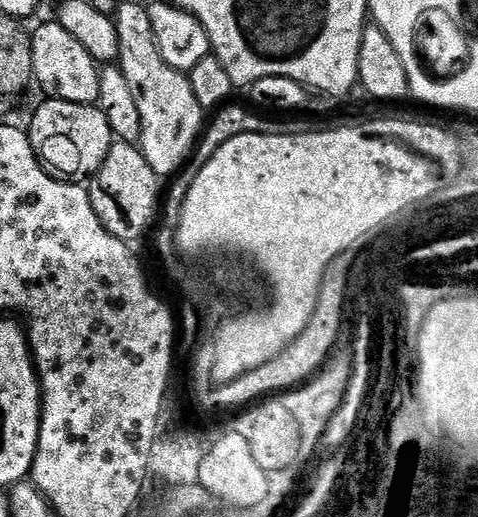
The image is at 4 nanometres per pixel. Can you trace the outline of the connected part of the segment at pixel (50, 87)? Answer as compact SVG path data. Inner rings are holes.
M45 22L31 34L31 60L36 85L41 85L42 95L59 100L67 100L84 106L94 105L99 100L99 80L101 70L92 56L63 28L60 22Z

